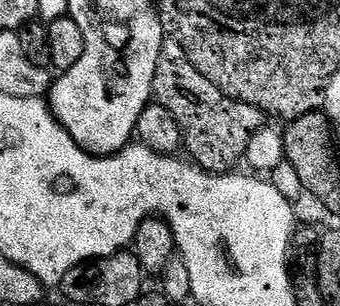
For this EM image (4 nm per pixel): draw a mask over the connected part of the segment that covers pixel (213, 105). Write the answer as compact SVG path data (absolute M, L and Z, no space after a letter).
M174 38L165 39L154 70L153 95L160 99L163 109L175 119L183 143L186 148L188 144L188 152L193 156L191 159L206 172L231 173L235 169L232 167L244 160L244 151L250 146L250 138L254 138L254 134L265 127L265 113L241 100L231 100L221 88L214 86L214 82L207 80L190 63L184 55L184 48Z

